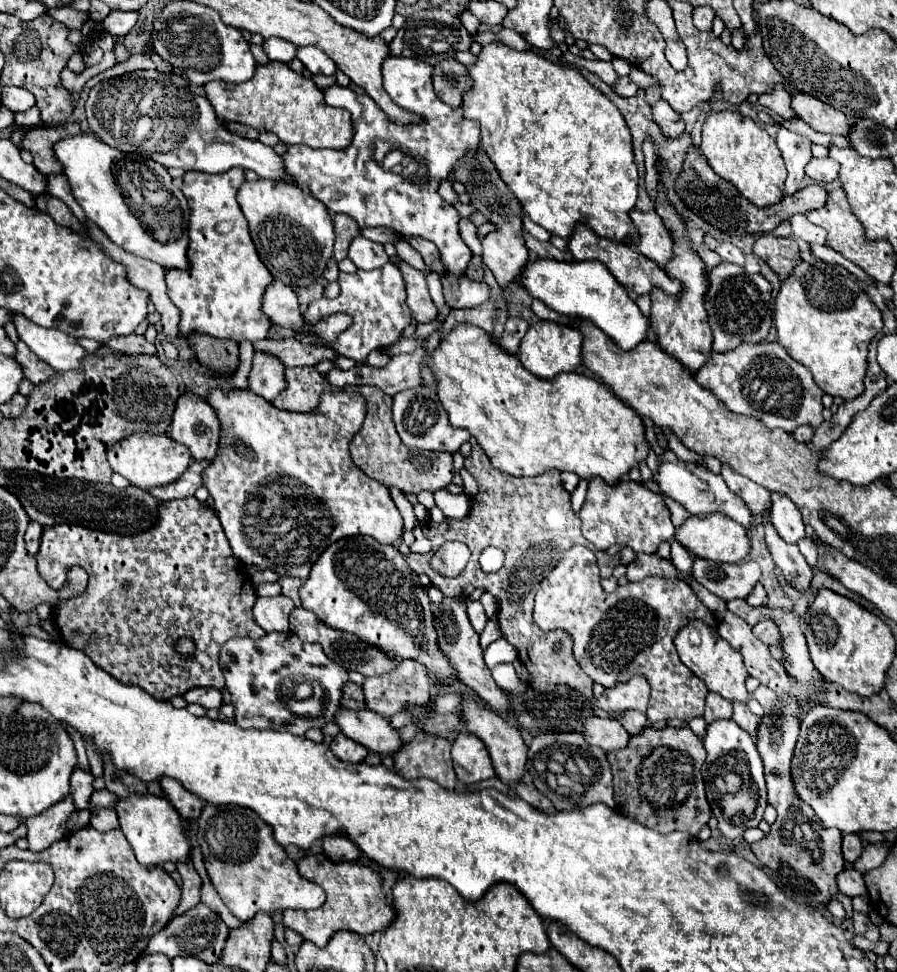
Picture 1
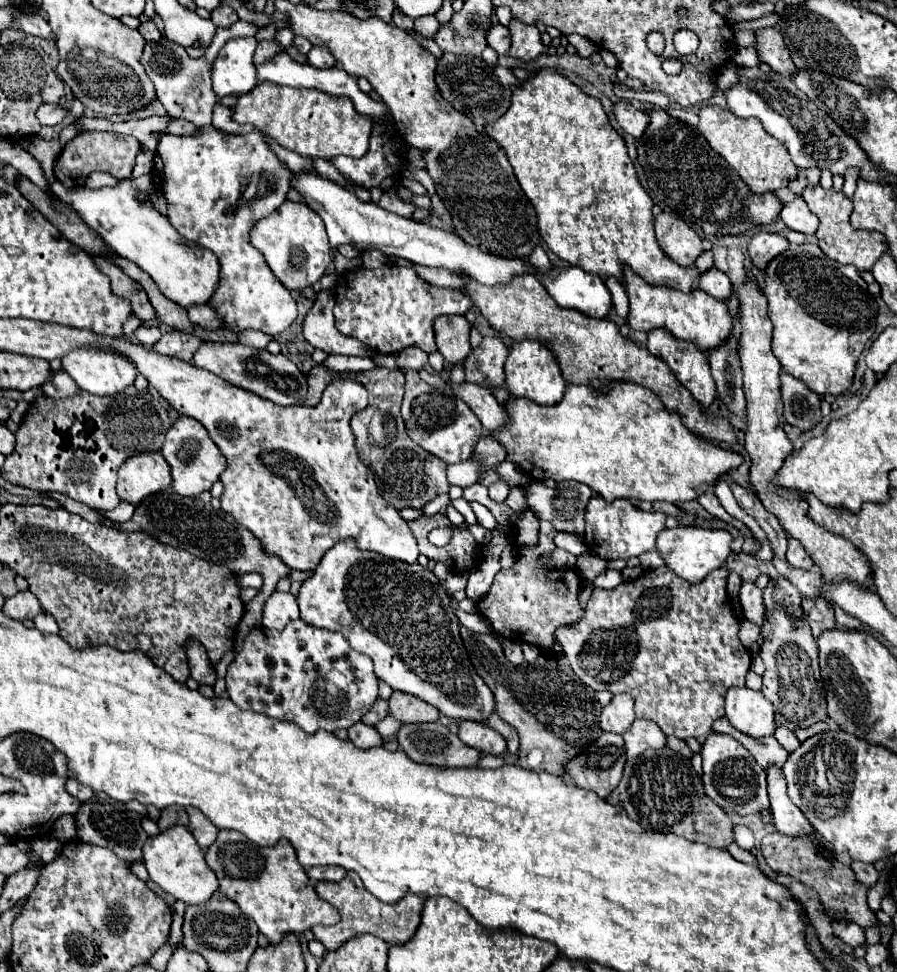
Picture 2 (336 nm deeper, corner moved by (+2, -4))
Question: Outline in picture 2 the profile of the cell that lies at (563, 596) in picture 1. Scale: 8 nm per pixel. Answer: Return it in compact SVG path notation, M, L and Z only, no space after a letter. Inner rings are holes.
M658 567L644 571L634 581L620 583L616 589L594 589L580 623L556 631L564 647L564 657L570 661L572 671L594 691L632 695L636 701L636 717L658 723L666 735L678 739L704 737L712 731L712 723L724 717L726 691L744 685L752 661L738 639L740 621L726 593L728 575L730 571L720 567L708 573L702 583L692 585L668 567Z

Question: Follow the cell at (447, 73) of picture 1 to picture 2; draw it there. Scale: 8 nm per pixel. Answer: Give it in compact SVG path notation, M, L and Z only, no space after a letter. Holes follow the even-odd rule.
M446 53L438 61L436 69L436 83L440 87L442 97L460 113L470 117L478 131L484 131L484 127L508 111L512 87L520 87L522 83L512 75L510 69L502 65L490 65L482 57L474 55L452 55Z

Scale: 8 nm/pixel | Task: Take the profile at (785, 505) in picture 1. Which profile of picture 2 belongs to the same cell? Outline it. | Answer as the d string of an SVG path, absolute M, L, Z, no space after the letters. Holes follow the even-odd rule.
M788 539L788 551L786 551L786 561L796 567L796 569L812 569L812 561L808 557L808 553L804 553L804 547L800 543L796 543L794 539Z

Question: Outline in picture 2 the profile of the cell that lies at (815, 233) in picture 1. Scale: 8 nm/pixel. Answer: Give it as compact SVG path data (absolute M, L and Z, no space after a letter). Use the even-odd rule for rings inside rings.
M796 197L794 201L786 203L780 217L790 229L800 231L800 233L804 233L808 237L812 237L816 233L816 229L818 229L818 217L808 209L808 205L806 205L806 201L802 197Z

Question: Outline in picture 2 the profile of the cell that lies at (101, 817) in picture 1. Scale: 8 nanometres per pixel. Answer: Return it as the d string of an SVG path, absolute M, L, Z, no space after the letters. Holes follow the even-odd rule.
M94 793L92 799L80 805L74 819L76 819L76 831L78 831L80 841L112 849L120 859L128 863L142 861L142 845L148 839L146 831L140 825L142 815L130 811L124 803L112 801L112 797L108 797L106 793Z

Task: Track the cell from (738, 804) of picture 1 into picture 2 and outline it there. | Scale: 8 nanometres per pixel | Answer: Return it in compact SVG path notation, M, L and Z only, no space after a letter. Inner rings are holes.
M710 733L702 745L700 755L704 767L704 791L726 813L744 817L744 815L760 813L770 807L768 791L766 791L766 773L740 741L736 741L730 735Z

